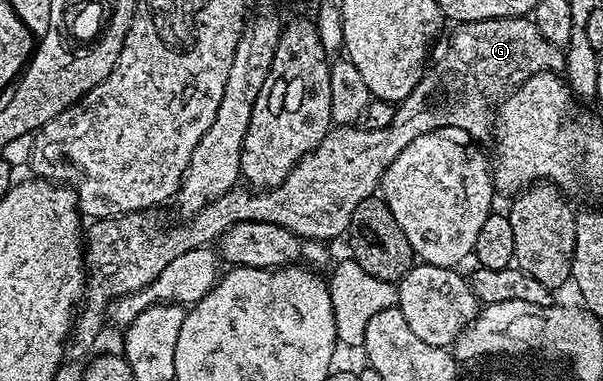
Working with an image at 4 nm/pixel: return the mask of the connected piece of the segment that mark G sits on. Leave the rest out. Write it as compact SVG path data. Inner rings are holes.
M530 17L465 22L456 25L452 30L455 31L451 34L451 43L448 44L447 51L440 56L439 63L435 67L432 65L424 73L417 88L413 88L413 92L409 92L409 96L405 96L405 100L395 106L393 120L389 120L385 128L359 130L358 125L335 126L327 133L325 140L321 140L321 144L313 148L313 152L306 154L295 165L289 176L285 176L282 184L272 190L258 192L251 188L229 190L183 220L180 226L171 226L168 230L162 230L155 223L156 215L151 212L94 219L85 230L85 274L89 279L89 285L85 290L85 301L71 328L71 337L67 339L66 353L75 360L86 359L87 349L98 340L99 333L103 330L103 318L105 322L105 313L112 303L153 284L153 280L157 280L157 276L165 272L165 264L169 264L169 260L177 260L177 256L185 252L214 243L233 224L238 222L277 224L281 228L289 228L304 240L324 244L330 243L330 238L342 239L349 228L349 220L353 220L353 208L357 208L361 200L372 197L380 189L383 173L387 171L389 164L393 164L393 160L397 160L397 156L401 156L401 152L405 152L405 148L409 148L409 144L413 144L417 136L425 136L437 128L461 128L476 140L490 139L497 117L495 109L512 90L518 88L525 80L529 80L529 76L540 74L542 70L559 72L564 69L564 51L558 46L549 44L549 40L541 34L537 24Z

